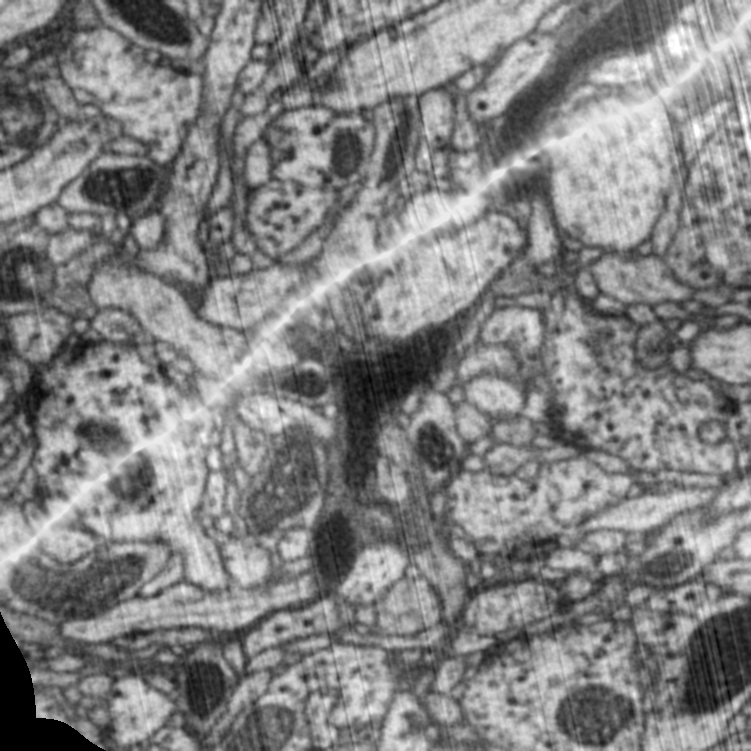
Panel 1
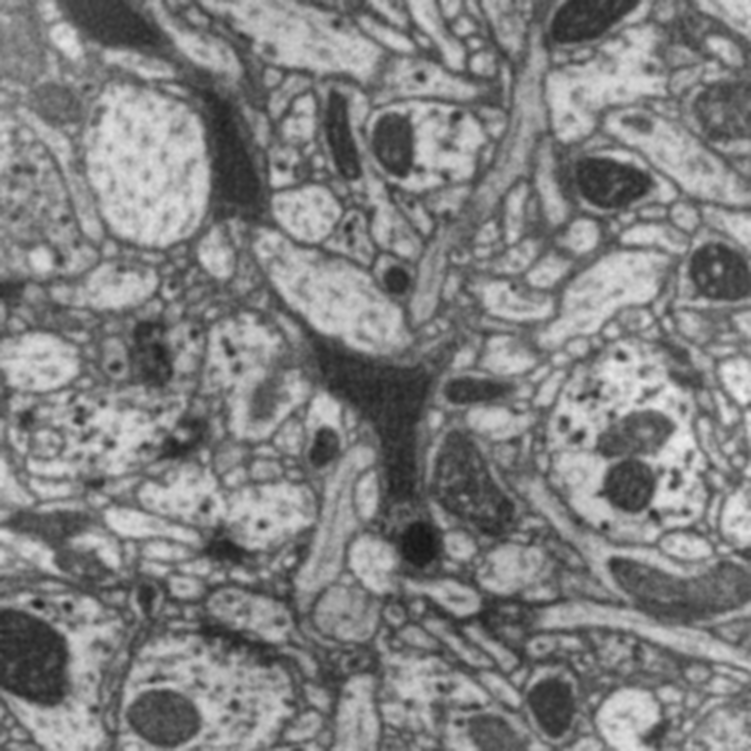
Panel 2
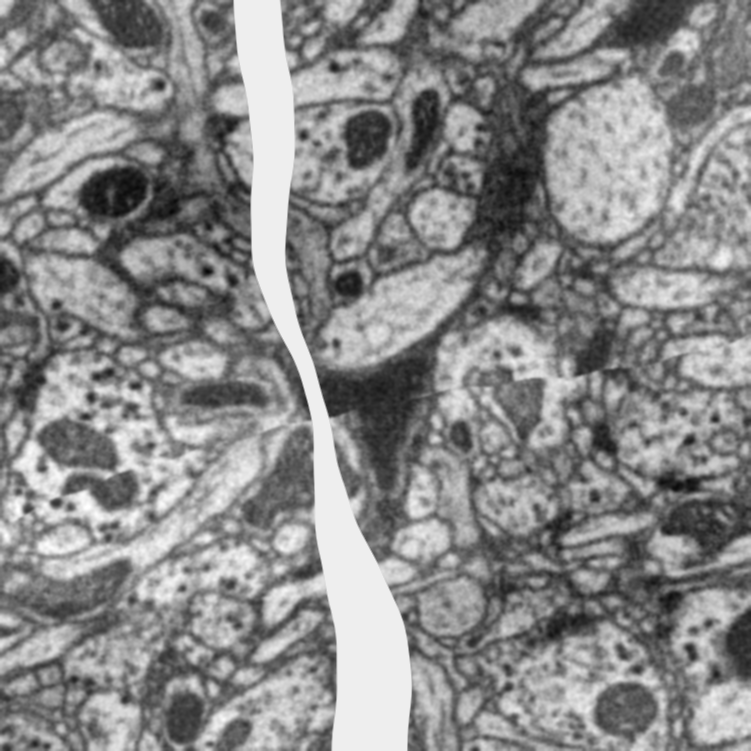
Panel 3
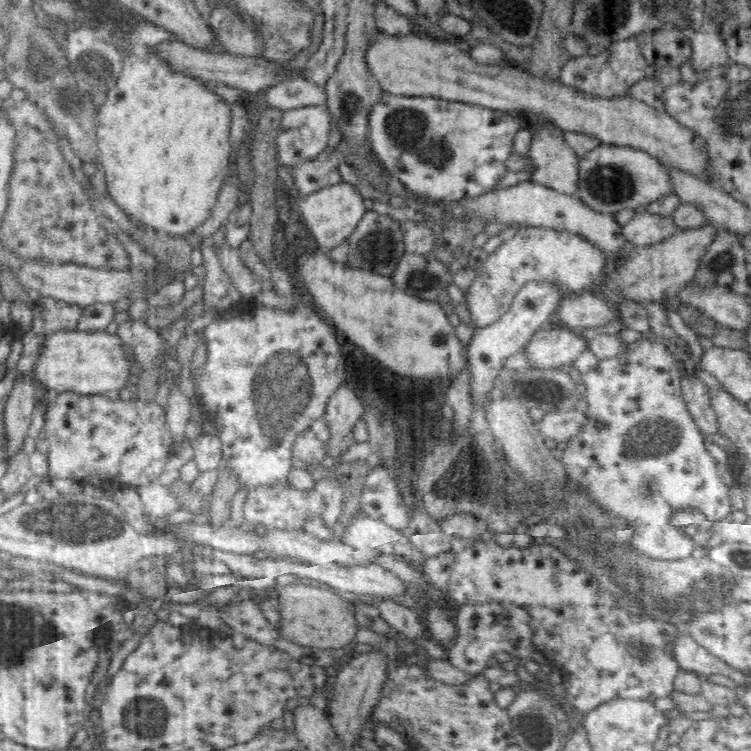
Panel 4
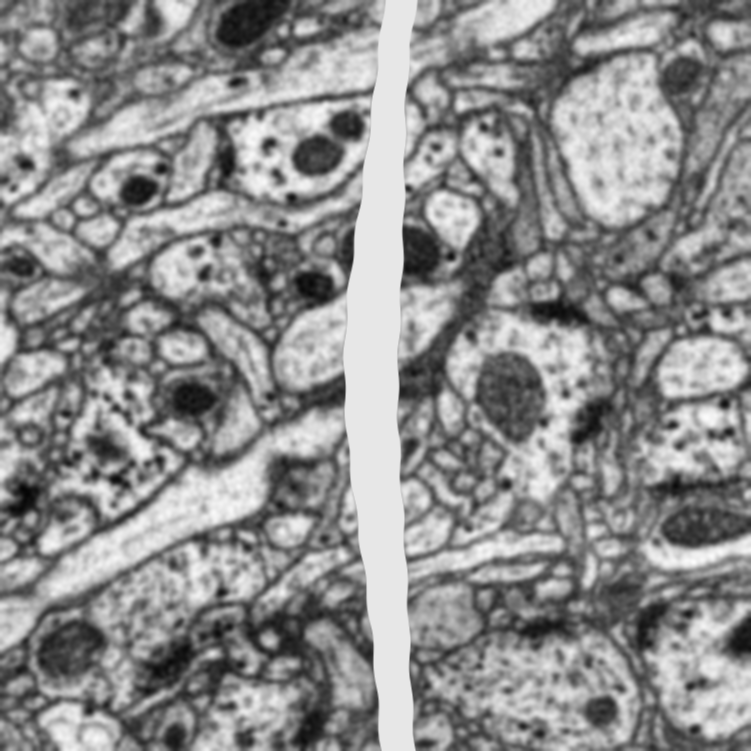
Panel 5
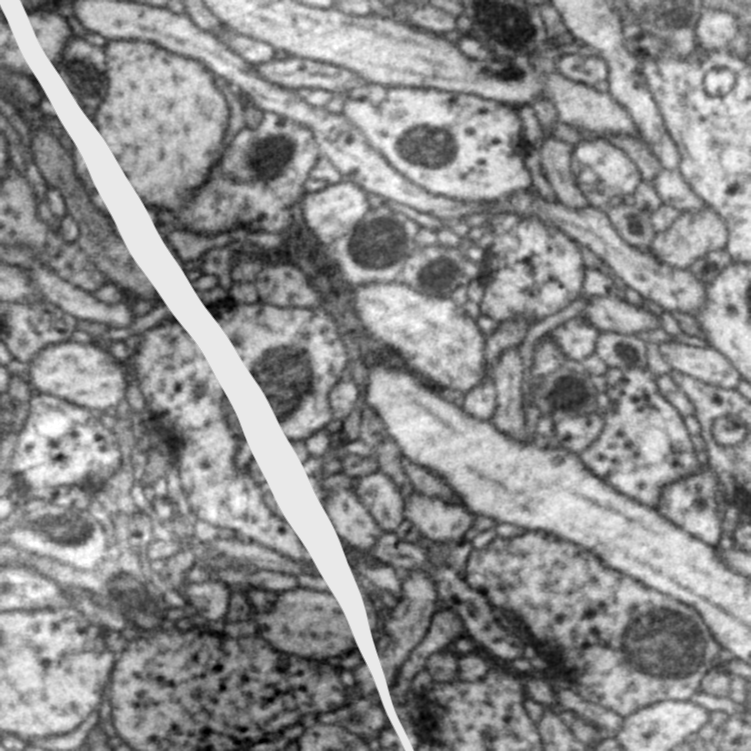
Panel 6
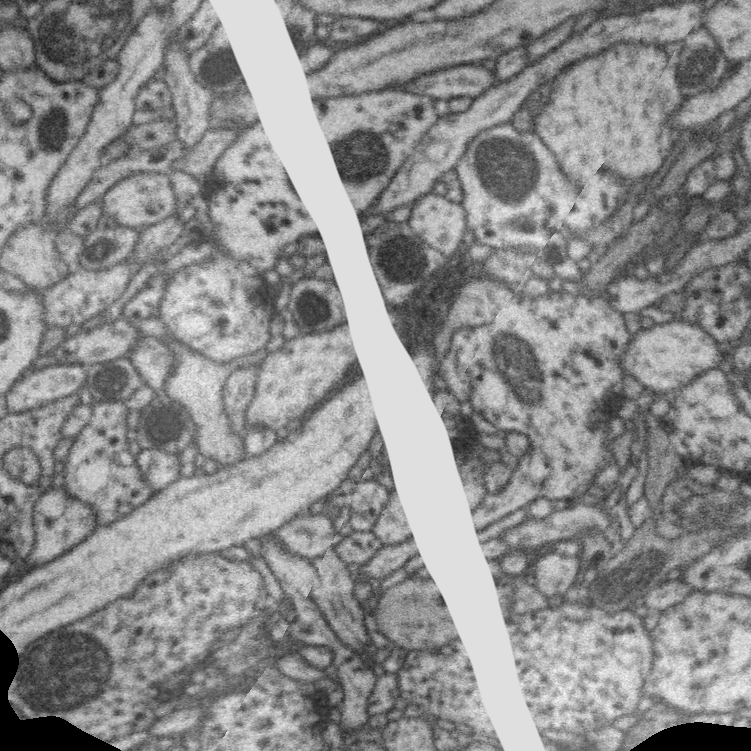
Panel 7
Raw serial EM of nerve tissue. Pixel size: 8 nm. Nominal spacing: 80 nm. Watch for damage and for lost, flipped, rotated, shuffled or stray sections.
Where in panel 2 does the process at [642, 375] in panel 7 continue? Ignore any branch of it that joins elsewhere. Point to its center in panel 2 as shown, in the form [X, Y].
[39, 361]

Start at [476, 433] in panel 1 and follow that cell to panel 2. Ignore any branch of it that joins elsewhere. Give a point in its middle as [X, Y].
[288, 439]

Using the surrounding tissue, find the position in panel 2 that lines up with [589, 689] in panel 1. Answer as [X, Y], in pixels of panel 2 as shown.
[169, 695]

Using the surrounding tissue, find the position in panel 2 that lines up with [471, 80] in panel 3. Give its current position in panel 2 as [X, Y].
[289, 79]

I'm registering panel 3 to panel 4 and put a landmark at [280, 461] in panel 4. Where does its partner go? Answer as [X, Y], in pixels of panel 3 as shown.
[521, 457]

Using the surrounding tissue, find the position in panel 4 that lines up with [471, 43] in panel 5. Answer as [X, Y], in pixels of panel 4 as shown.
[311, 40]

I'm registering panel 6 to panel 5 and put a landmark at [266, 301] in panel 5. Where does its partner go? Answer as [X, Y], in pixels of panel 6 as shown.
[482, 288]

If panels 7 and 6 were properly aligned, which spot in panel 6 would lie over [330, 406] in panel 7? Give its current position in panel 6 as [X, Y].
[411, 374]

